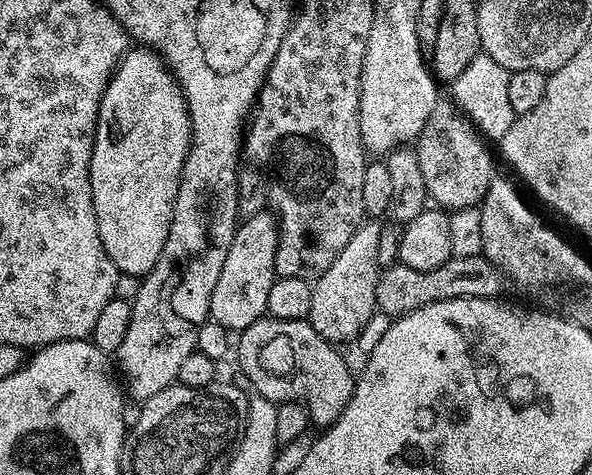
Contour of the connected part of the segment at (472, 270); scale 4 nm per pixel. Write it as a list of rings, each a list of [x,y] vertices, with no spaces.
[[[481,253],[474,256],[451,256],[440,268],[428,268],[428,272],[420,272],[416,268],[408,268],[397,261],[393,266],[385,267],[378,276],[377,309],[389,316],[401,316],[408,312],[416,312],[428,304],[436,304],[440,300],[453,298],[497,298],[503,292],[504,275]]]

